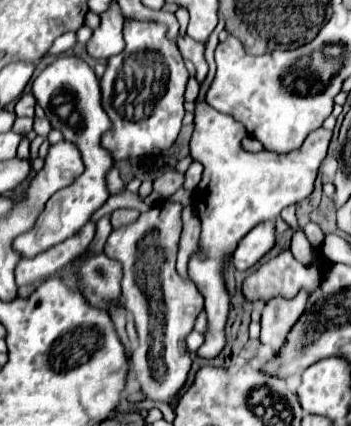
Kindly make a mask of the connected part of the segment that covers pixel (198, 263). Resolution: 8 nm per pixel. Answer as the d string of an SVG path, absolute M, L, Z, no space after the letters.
M195 103L195 131L193 137L189 141L191 147L191 157L203 163L203 179L197 187L197 191L193 193L193 205L197 207L199 219L201 219L201 237L199 237L199 251L191 255L189 259L189 277L195 281L195 285L199 287L199 291L205 297L205 311L209 317L209 331L205 333L205 345L199 347L197 355L199 357L217 357L225 345L225 335L223 335L223 327L227 321L227 311L229 311L229 291L225 285L225 265L229 263L229 259L235 253L237 243L257 225L263 221L275 221L275 217L281 213L281 209L285 209L287 205L295 205L299 201L303 201L307 195L311 195L315 179L317 179L317 171L321 161L327 155L327 147L331 141L331 131L327 129L315 129L313 133L309 133L309 137L305 139L305 143L289 153L271 153L271 151L259 151L259 153L251 153L245 151L241 147L241 139L243 139L243 125L237 123L233 117L217 113L213 107L209 107L207 103Z

